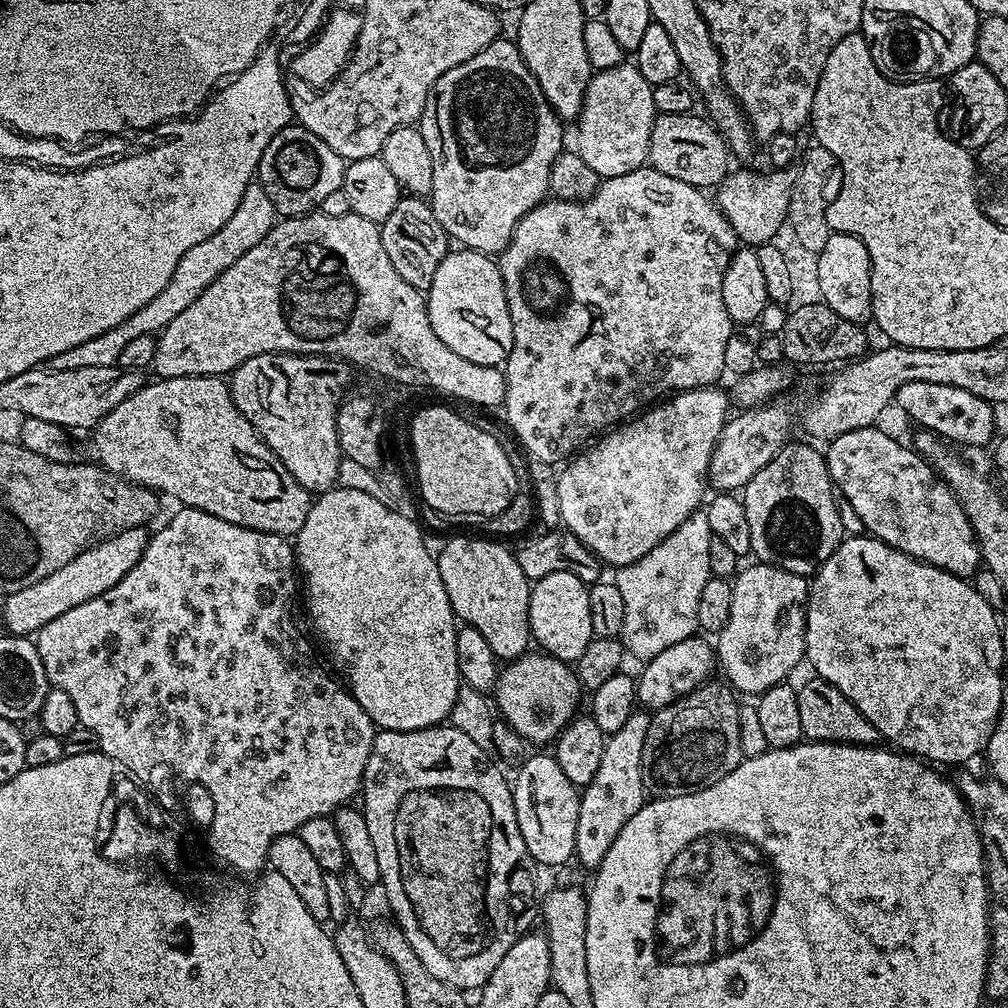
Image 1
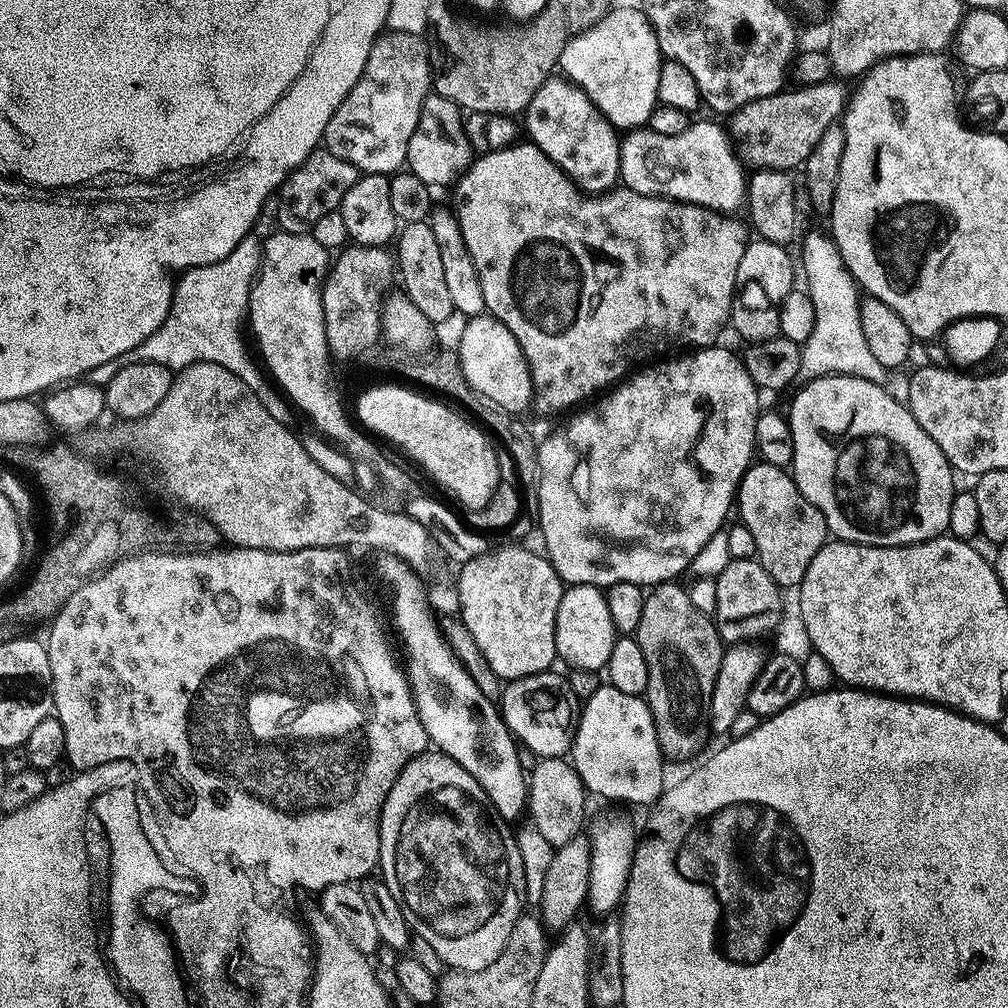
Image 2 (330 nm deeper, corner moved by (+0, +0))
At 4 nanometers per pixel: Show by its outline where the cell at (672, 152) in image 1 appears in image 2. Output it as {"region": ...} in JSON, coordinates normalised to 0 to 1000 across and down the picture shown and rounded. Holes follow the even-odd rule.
{"region":[[[820,77],[813,83],[798,83],[790,87],[791,91],[775,89],[725,112],[726,120],[720,123],[720,131],[734,163],[742,169],[793,168],[804,157],[804,149],[812,145],[812,137],[836,116],[839,90],[826,80]]]}

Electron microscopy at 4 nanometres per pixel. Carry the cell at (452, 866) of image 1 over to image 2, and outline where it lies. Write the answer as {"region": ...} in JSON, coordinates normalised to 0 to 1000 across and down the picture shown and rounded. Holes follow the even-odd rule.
{"region":[[[422,744],[418,750],[407,754],[399,764],[399,768],[395,768],[391,780],[387,780],[387,788],[383,788],[383,796],[377,805],[375,865],[382,879],[387,883],[387,887],[391,887],[406,922],[412,928],[423,931],[423,935],[431,940],[431,946],[435,946],[435,950],[440,958],[454,964],[482,962],[482,958],[486,958],[486,954],[490,954],[490,950],[494,950],[494,946],[498,946],[514,911],[521,904],[518,847],[515,846],[515,839],[512,837],[512,825],[509,818],[500,813],[498,808],[494,808],[490,796],[486,796],[482,784],[478,784],[478,780],[474,780],[474,776],[470,776],[468,769],[458,760],[454,760],[454,756],[450,756],[450,752],[446,752],[441,746],[436,744]]]}

